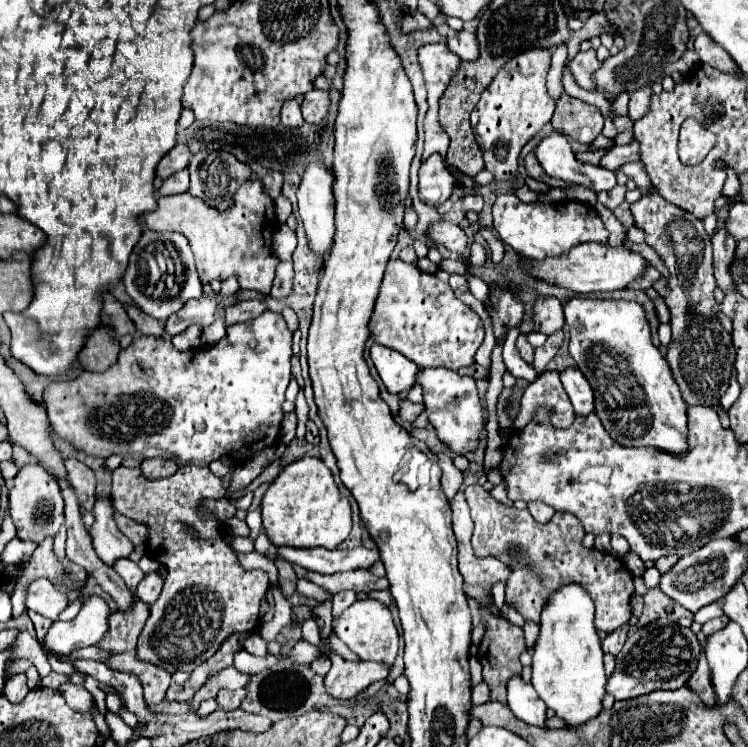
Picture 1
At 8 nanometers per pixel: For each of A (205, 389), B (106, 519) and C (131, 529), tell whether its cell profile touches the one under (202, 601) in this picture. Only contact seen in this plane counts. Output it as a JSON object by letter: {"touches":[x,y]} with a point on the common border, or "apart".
{"A":{"touches":[193,465]},"B":{"touches":[112,504]},"C":{"touches":[135,522]}}

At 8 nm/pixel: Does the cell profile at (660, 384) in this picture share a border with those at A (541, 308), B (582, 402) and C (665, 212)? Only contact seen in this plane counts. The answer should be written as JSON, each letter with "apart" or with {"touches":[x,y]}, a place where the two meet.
{"A":{"touches":[563,314]},"B":{"touches":[589,384]},"C":{"touches":[675,382]}}

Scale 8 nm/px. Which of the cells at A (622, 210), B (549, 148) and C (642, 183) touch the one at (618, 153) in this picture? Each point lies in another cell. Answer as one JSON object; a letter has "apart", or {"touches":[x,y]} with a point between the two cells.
{"A":"apart","B":{"touches":[607,168]},"C":{"touches":[628,162]}}

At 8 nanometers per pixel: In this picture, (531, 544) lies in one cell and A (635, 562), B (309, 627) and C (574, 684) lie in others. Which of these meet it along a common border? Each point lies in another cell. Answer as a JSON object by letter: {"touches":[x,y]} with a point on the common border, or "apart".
{"A":{"touches":[627,568]},"B":"apart","C":{"touches":[584,589]}}

